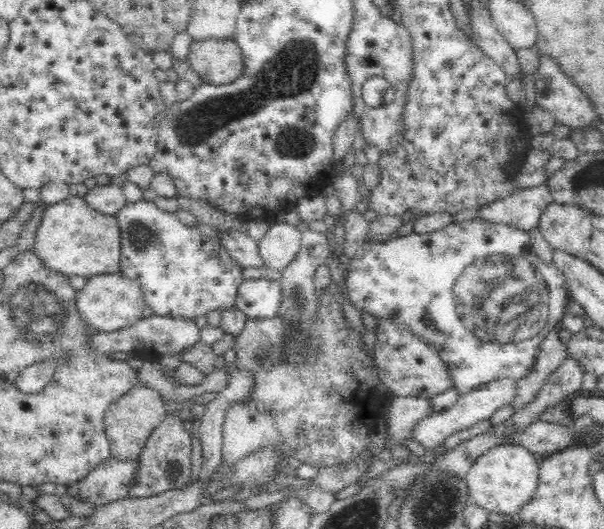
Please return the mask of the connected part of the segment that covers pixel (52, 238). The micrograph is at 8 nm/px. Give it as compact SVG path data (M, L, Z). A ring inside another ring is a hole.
M66 197L47 206L35 228L34 253L43 266L56 273L89 279L99 274L115 274L120 269L120 229L115 215L91 209L84 197Z

